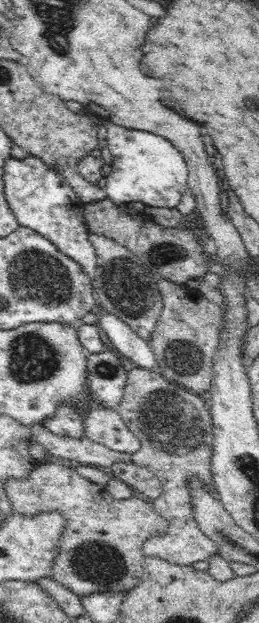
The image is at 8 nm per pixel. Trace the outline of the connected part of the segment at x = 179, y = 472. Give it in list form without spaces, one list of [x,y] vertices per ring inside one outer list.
[[[136,367],[128,371],[124,396],[121,397],[117,412],[122,417],[124,425],[128,425],[128,429],[142,443],[142,449],[135,454],[117,452],[105,447],[104,444],[99,444],[90,439],[82,438],[81,440],[76,440],[58,437],[46,430],[41,424],[32,426],[32,440],[38,444],[42,444],[48,455],[65,459],[74,465],[95,466],[96,468],[109,470],[116,462],[126,462],[142,466],[158,477],[158,480],[163,485],[163,496],[156,501],[152,501],[152,504],[155,512],[168,521],[168,528],[167,531],[156,534],[156,536],[152,536],[149,539],[149,544],[145,547],[144,551],[145,558],[155,556],[155,558],[163,558],[166,562],[172,562],[174,565],[191,566],[196,562],[206,561],[208,558],[216,555],[216,545],[197,525],[193,513],[190,484],[188,481],[192,475],[198,475],[205,484],[209,484],[209,488],[220,499],[213,484],[213,473],[211,470],[212,446],[208,446],[208,444],[212,444],[212,432],[214,431],[208,412],[206,395],[197,395],[196,392],[189,388],[184,388],[180,384],[173,383],[172,380],[168,380],[168,376],[162,374],[161,370],[152,372],[148,368]]]

